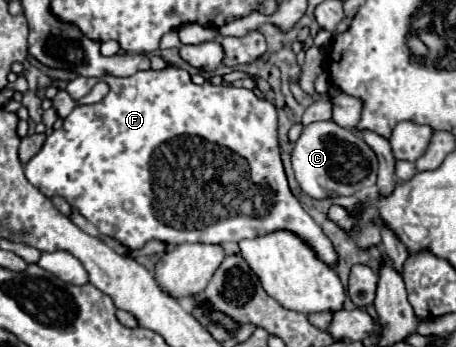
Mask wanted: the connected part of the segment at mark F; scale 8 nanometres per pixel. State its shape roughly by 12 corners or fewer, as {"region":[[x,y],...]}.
{"region":[[167,65],[69,81],[25,175],[129,249],[289,229],[277,109]]}

